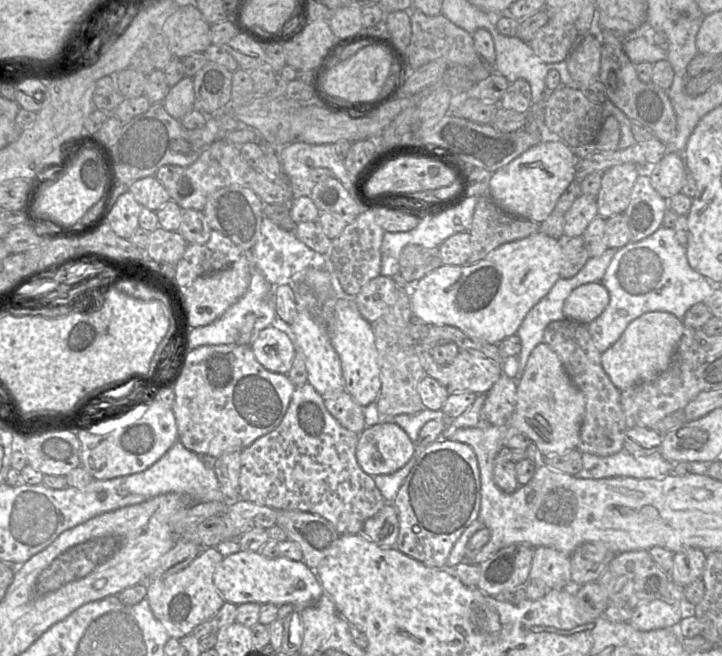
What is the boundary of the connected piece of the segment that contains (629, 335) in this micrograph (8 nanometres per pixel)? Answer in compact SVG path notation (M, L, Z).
M653 311L642 314L627 326L613 345L602 352L602 367L621 391L641 382L651 381L670 366L684 330L683 320L672 313Z

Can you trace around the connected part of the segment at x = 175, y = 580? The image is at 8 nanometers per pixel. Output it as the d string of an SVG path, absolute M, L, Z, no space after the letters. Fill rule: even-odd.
M215 547L205 548L183 570L146 583L149 606L170 637L181 639L191 634L196 626L210 621L226 602L213 582L215 568L223 558Z

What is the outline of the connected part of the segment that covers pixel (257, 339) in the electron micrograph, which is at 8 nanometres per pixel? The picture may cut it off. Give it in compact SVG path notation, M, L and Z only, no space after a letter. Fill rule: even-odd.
M269 326L253 337L250 346L256 360L267 370L289 372L296 350L287 334Z

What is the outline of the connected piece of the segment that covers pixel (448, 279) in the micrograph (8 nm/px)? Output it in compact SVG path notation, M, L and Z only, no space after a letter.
M542 232L505 243L471 265L442 265L415 283L412 311L429 326L453 326L469 337L500 344L517 331L527 313L562 278L563 240Z

